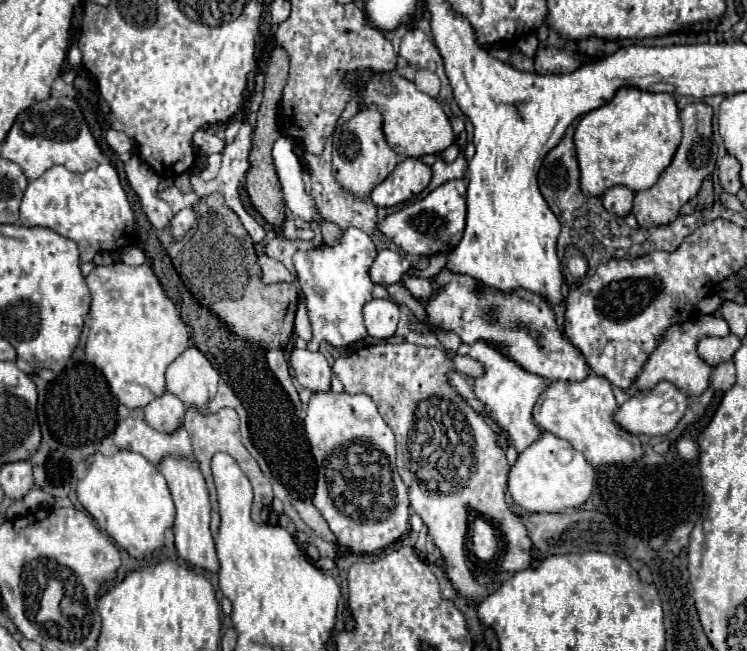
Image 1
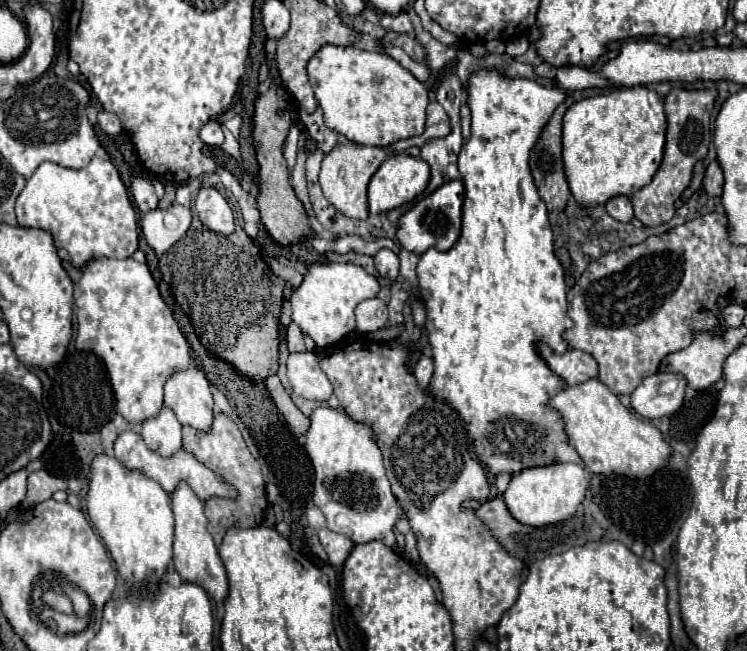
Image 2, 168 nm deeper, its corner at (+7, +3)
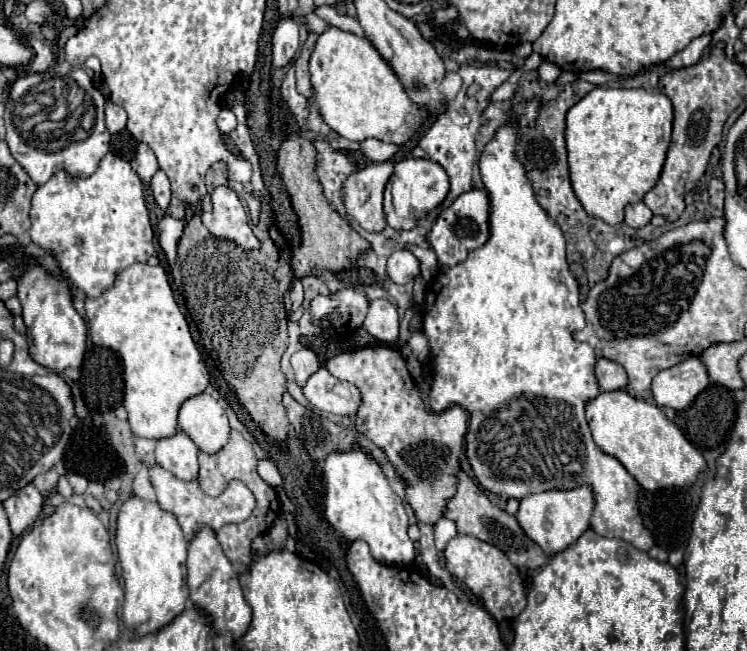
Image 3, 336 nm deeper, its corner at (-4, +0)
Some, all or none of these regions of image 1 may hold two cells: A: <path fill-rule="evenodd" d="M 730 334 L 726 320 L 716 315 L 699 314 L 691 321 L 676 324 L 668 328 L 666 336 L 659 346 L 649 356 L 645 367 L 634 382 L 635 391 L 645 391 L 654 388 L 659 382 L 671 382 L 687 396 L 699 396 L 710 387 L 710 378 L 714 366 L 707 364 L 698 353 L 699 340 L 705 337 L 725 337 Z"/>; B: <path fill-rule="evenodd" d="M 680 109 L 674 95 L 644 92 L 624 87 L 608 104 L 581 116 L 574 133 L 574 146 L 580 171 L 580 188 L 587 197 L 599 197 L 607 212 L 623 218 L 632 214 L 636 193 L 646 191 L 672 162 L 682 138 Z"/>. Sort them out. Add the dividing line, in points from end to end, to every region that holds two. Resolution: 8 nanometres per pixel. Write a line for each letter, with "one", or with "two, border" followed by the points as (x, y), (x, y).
A: one
B: two, border (635, 193), (624, 185), (613, 185), (600, 199)

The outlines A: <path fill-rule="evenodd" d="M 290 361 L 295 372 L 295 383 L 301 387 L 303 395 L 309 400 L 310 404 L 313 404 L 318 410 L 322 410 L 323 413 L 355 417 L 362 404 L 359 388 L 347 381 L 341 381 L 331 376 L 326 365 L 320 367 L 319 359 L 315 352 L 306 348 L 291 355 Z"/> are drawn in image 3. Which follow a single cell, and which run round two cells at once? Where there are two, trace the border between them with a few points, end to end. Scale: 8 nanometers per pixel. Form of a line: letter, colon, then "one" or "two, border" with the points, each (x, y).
A: two, border (320, 367), (307, 379), (303, 388)

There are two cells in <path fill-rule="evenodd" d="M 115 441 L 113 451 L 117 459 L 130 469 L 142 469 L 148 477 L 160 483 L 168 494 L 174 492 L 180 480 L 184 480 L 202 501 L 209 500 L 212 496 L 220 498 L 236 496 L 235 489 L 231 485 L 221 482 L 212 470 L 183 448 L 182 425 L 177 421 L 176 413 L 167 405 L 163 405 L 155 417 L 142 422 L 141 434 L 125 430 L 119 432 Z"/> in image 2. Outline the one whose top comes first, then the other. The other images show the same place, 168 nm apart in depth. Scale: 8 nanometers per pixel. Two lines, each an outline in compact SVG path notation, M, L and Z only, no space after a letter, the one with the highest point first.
M167 405L155 417L142 422L141 436L150 449L165 457L183 448L182 425Z
M132 430L119 432L115 441L113 451L117 459L122 461L130 469L142 469L148 477L160 483L162 489L167 491L168 494L174 492L180 480L184 480L192 487L192 490L196 492L196 496L200 497L202 501L209 500L212 496L218 496L220 498L233 498L236 496L235 489L231 485L221 482L212 470L200 463L192 453L186 451L184 448L180 448L172 456L165 457L150 449L145 444L141 434Z

